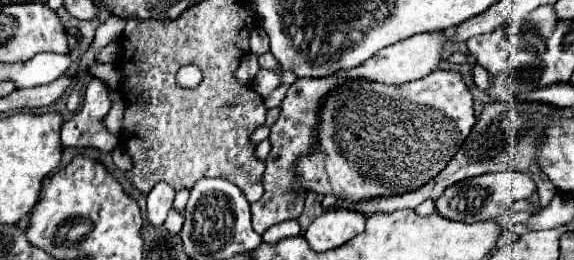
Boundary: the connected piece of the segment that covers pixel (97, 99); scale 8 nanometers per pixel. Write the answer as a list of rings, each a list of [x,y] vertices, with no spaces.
[[[94,78],[86,86],[84,108],[68,124],[62,126],[62,146],[94,146],[104,152],[112,152],[118,146],[118,138],[108,134],[100,124],[112,106],[106,84]]]

